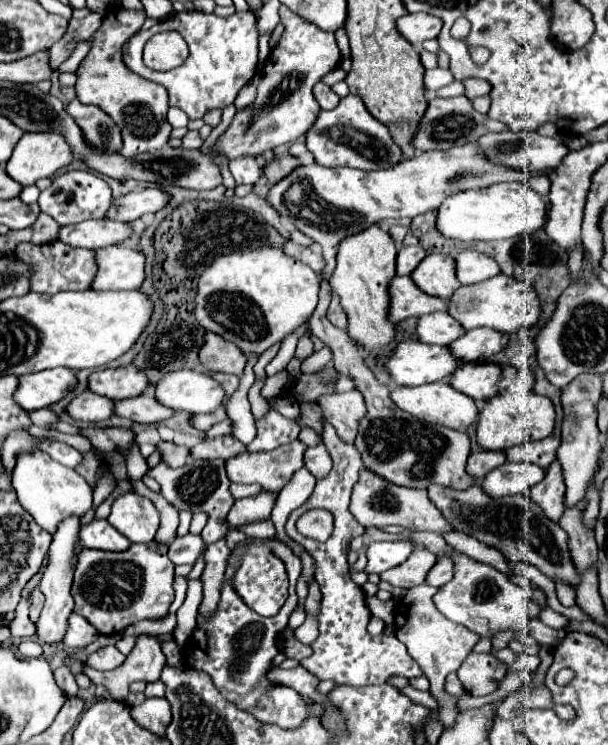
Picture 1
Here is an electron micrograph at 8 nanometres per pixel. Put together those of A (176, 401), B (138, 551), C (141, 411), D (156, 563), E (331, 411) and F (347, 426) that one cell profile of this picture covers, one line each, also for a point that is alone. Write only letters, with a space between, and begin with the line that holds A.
A
B D
C
E F

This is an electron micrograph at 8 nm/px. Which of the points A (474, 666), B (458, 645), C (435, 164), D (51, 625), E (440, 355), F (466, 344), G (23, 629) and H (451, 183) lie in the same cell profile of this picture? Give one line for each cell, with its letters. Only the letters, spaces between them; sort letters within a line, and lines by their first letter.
A
B
C H
D
E
F
G

